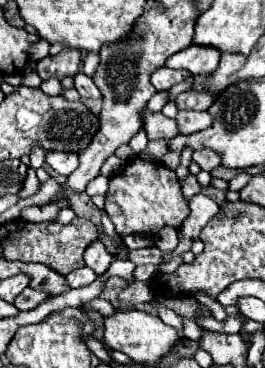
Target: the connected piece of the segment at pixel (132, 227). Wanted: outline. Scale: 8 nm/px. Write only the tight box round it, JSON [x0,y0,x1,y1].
[104,157,188,237]

